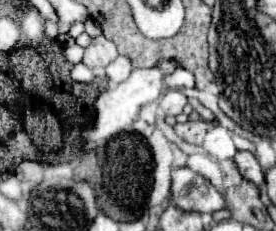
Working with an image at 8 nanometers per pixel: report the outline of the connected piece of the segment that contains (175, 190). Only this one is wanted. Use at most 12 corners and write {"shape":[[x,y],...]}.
{"shape":[[185,166],[171,172],[171,202],[207,214],[227,206],[207,178]]}

